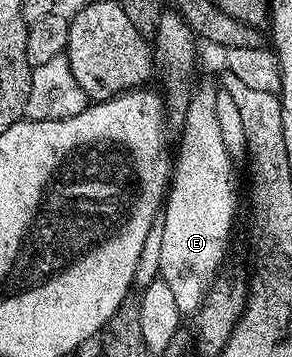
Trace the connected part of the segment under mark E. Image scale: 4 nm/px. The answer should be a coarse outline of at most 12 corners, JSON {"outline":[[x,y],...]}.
{"outline":[[194,49],[160,213],[161,280],[183,317],[219,279],[238,212],[216,98],[226,51]]}

